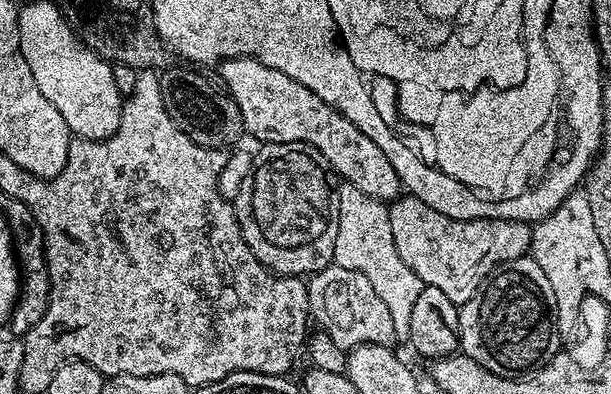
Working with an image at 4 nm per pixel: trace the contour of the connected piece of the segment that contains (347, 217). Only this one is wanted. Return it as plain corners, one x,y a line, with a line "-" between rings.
345,183
339,184
337,191
340,219
336,231
334,264
360,271
360,275
364,275
364,279
372,283
376,295
384,299
384,304
392,315
395,338
402,343
409,342
408,322
412,319
412,306
420,296
423,283
416,271
412,271
412,267
408,267
408,263
400,259
400,251
396,251
396,239
392,239
392,223
387,202
378,201
372,195
364,195
360,187

